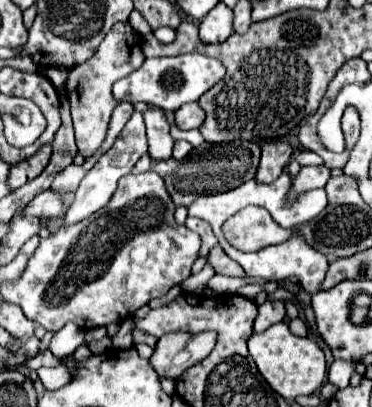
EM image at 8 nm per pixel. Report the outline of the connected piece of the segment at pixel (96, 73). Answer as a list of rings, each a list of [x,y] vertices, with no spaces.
[[[117,22],[107,32],[103,42],[99,44],[95,56],[89,62],[69,70],[65,90],[67,90],[67,100],[71,104],[71,116],[73,116],[75,138],[77,138],[77,152],[85,160],[91,158],[97,152],[97,148],[103,144],[105,134],[109,130],[111,114],[113,114],[115,106],[119,104],[119,100],[113,96],[113,90],[111,90],[113,82],[123,78],[125,74],[137,70],[143,62],[145,62],[145,54],[141,50],[137,36],[133,34],[133,28],[127,22]]]

